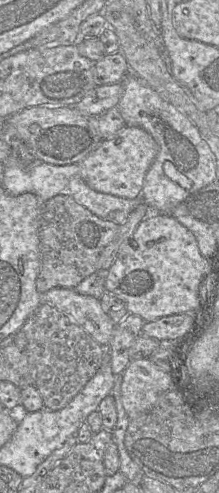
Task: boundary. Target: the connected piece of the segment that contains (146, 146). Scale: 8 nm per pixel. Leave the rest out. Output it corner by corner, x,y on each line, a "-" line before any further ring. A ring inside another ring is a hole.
125,127
122,130
120,130
119,132
117,132
112,138
103,140
100,143
100,145
94,151
92,151
85,159
83,159
81,162
74,163
74,164
80,165
82,179
93,190
100,192
100,193
111,194
111,195
126,198
126,199
135,199
135,198
140,198
140,196
141,196
141,190
143,187
145,175
146,175
148,169
150,168
151,164
153,163
155,157
157,156
158,151
159,151
158,144
156,143
156,141
153,139
153,137
148,132
146,132
145,130
143,130
142,128
139,128
139,127

